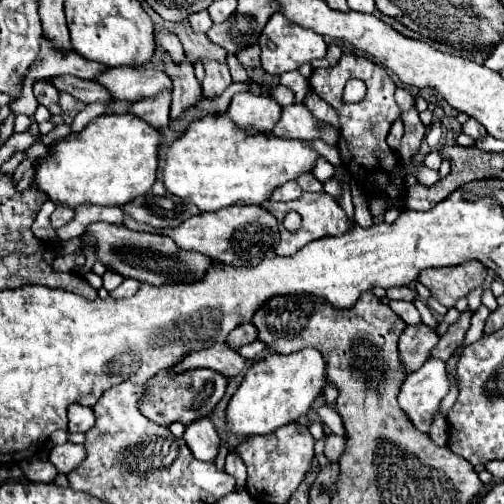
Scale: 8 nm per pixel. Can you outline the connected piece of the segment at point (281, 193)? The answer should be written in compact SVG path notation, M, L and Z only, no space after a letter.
M290 181L290 183L286 183L286 185L282 185L282 187L278 187L274 193L272 193L272 201L294 201L294 199L298 199L302 195L302 189L298 187L298 183L296 181Z

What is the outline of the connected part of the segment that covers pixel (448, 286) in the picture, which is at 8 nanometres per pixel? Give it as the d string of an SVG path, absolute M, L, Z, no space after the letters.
M468 261L458 267L424 269L418 281L430 289L430 293L444 305L454 307L460 297L466 297L472 289L482 287L486 279L486 267L476 261Z

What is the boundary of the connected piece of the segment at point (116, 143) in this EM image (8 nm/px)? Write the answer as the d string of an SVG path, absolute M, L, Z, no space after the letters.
M100 115L76 135L54 143L50 155L40 159L32 187L46 193L52 201L68 207L112 205L122 207L152 189L158 171L158 147L162 133L148 127L136 115Z

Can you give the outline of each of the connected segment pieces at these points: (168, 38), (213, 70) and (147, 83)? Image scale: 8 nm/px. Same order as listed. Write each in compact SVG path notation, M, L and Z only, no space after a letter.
M158 33L156 37L158 37L160 45L172 55L174 63L182 63L182 59L184 59L184 49L182 49L182 43L178 41L176 35L170 35L170 33Z
M204 61L204 69L206 69L206 77L202 81L204 97L206 99L216 99L232 83L228 65L226 63L218 63L218 61Z
M108 67L94 81L120 101L140 101L144 97L154 97L164 89L172 89L172 79L164 71L142 67Z

